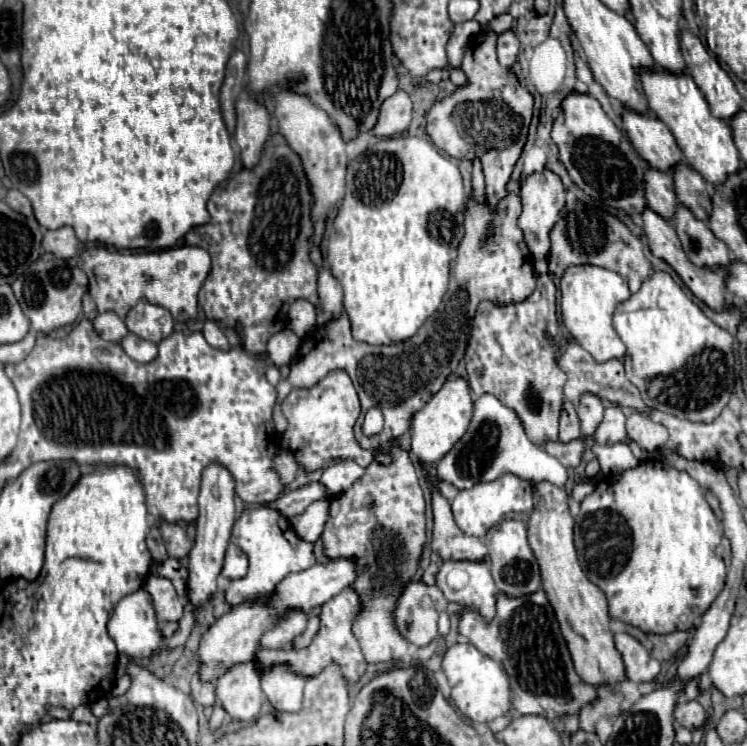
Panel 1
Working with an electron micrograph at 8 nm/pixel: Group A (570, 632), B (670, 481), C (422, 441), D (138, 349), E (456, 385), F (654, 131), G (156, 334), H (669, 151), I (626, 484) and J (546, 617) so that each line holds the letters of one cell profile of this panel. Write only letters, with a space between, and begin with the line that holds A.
A
B I
C E
D
F H
G
J

